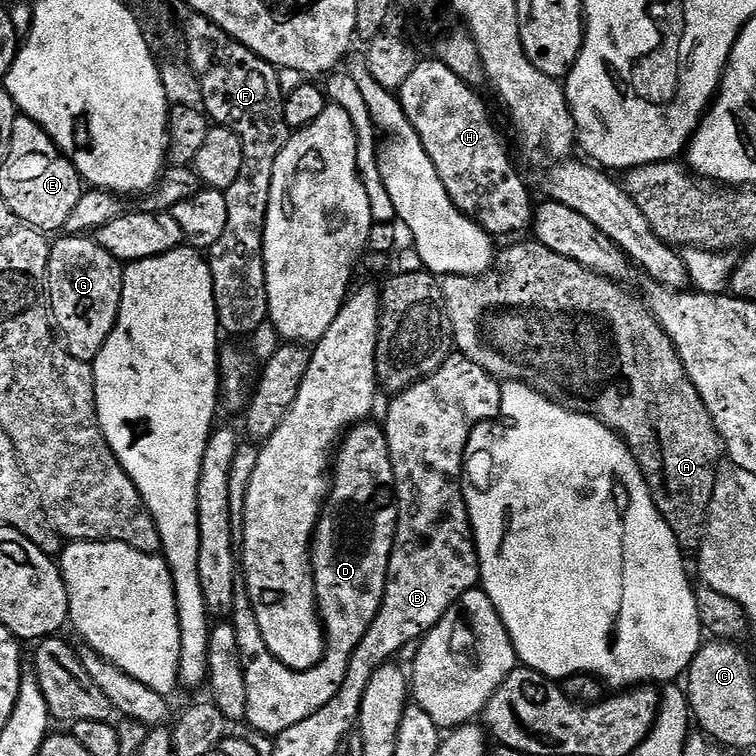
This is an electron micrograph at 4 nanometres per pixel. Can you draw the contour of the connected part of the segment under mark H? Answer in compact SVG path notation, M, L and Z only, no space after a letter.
M438 58L421 59L416 69L402 82L398 93L402 110L406 110L406 118L410 118L410 126L418 134L426 154L430 154L430 162L434 162L434 170L438 170L438 178L442 178L442 186L446 186L446 194L454 202L463 216L476 221L489 236L512 236L515 232L529 231L534 199L528 193L524 180L518 169L512 165L508 157L508 148L500 137L494 121L488 117L488 108L473 85L467 84L450 66L443 64Z

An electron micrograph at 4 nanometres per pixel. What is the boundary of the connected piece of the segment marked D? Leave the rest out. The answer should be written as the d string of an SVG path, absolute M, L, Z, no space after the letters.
M372 423L353 424L339 441L338 451L330 468L330 491L324 501L324 507L320 509L316 532L312 535L312 577L316 587L316 607L322 613L326 637L324 657L305 672L295 672L282 666L282 662L278 662L278 658L274 658L274 654L268 652L266 642L262 642L262 630L258 630L256 615L248 597L248 587L242 582L237 582L234 586L234 610L230 622L236 631L240 661L244 667L246 682L244 720L254 731L261 732L269 738L280 736L282 730L290 730L290 726L298 726L298 722L306 722L310 714L322 710L322 706L326 706L326 702L330 702L330 698L334 698L334 694L342 690L350 658L358 642L362 642L366 630L370 630L382 606L388 581L388 563L396 537L396 483L384 429L379 423Z

